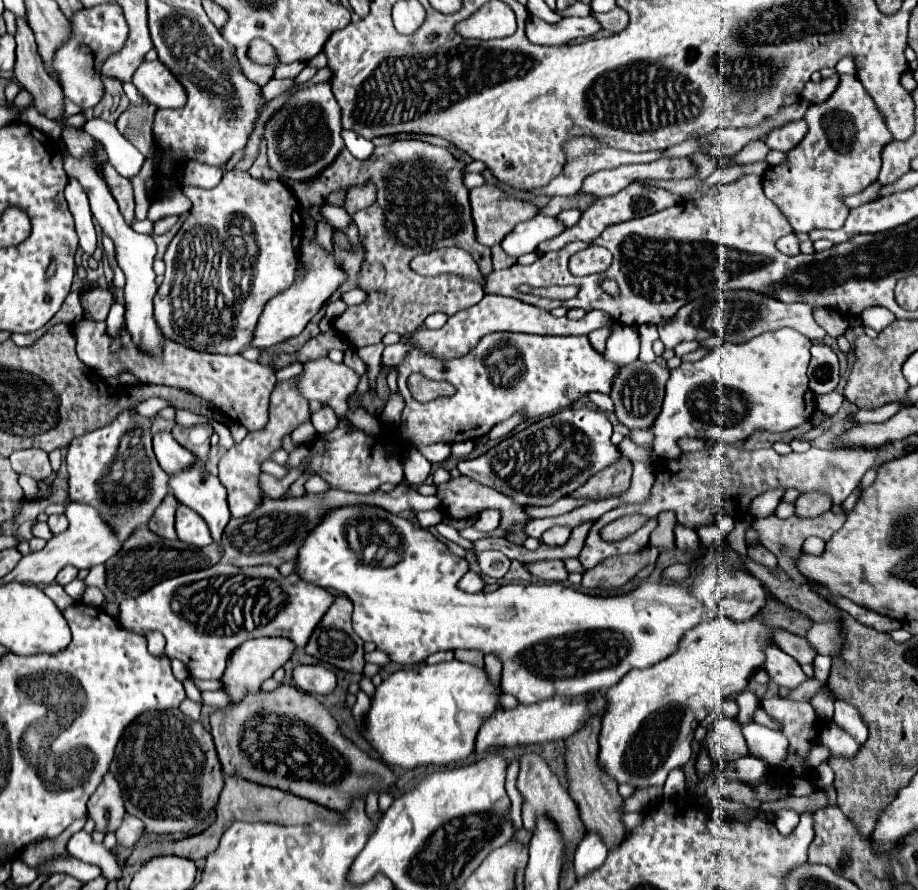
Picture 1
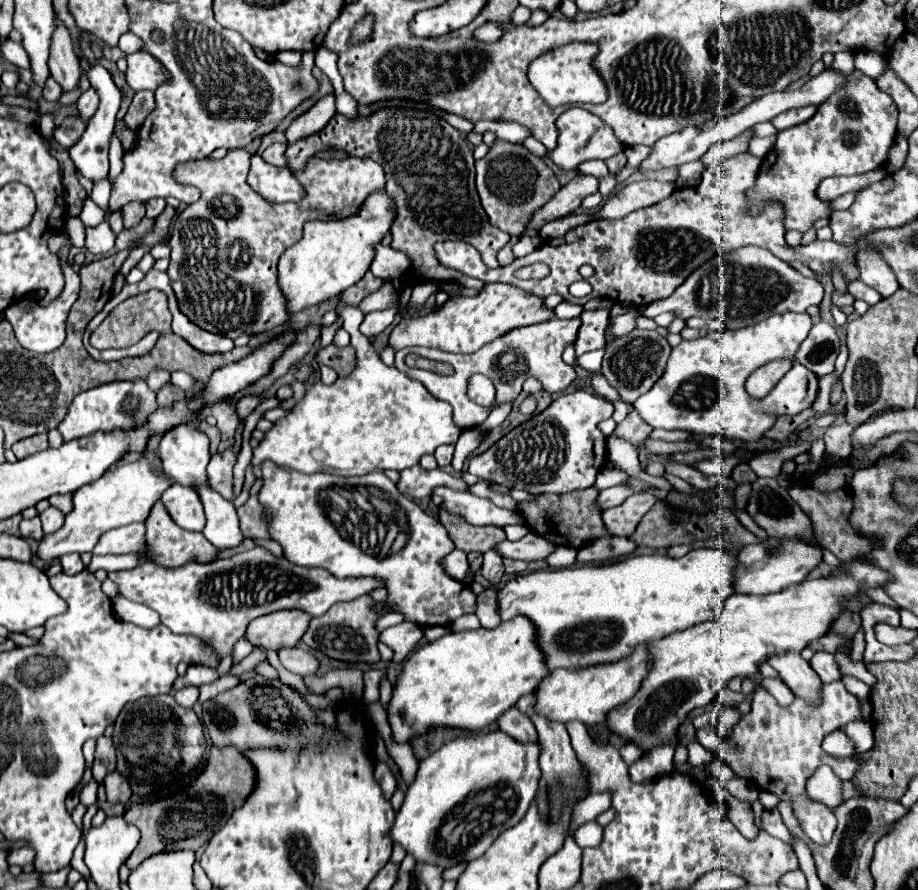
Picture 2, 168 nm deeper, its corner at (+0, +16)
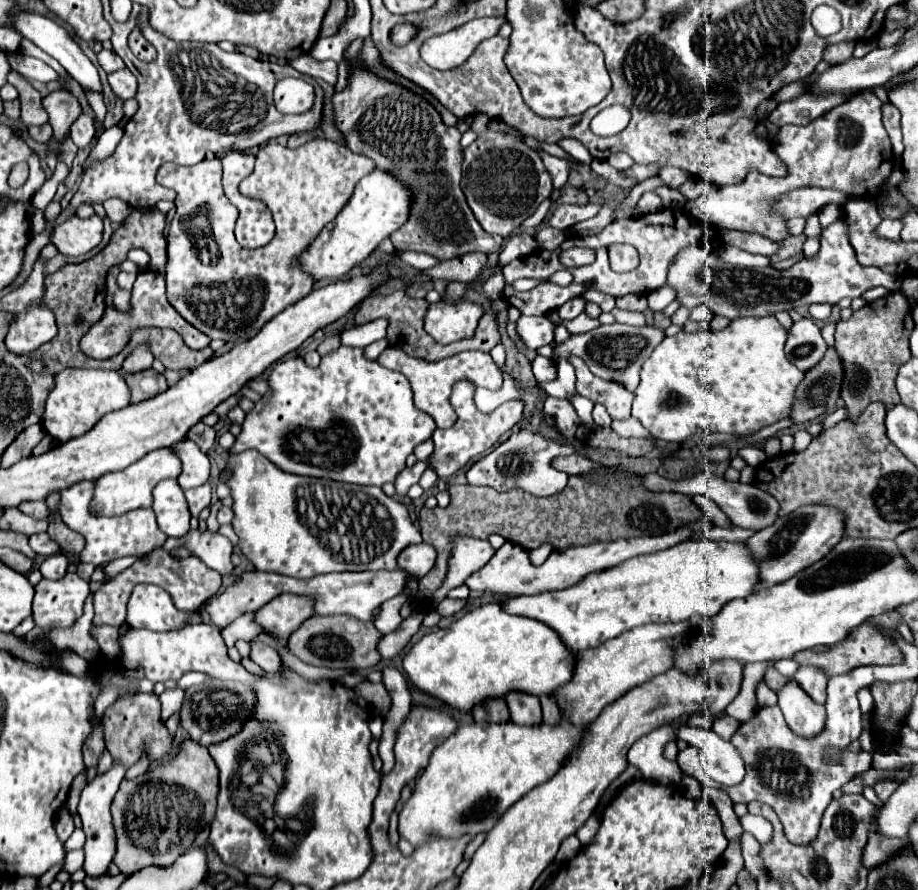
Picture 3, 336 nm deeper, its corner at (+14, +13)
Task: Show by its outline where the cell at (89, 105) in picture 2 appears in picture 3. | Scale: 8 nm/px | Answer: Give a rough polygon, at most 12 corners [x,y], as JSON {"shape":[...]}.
{"shape":[[81,113],[71,127],[77,147],[95,139],[93,119]]}

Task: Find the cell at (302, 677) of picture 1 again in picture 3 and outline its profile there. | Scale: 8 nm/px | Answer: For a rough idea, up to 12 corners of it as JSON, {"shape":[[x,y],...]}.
{"shape":[[265,643],[251,645],[251,659],[265,669],[277,673],[281,657]]}

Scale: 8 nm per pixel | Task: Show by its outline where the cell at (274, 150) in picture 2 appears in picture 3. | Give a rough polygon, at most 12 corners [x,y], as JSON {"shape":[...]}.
{"shape":[[265,143],[241,191],[275,237],[235,241],[221,159],[163,163],[167,299],[245,341],[311,293],[295,257],[375,169],[345,145]]}

